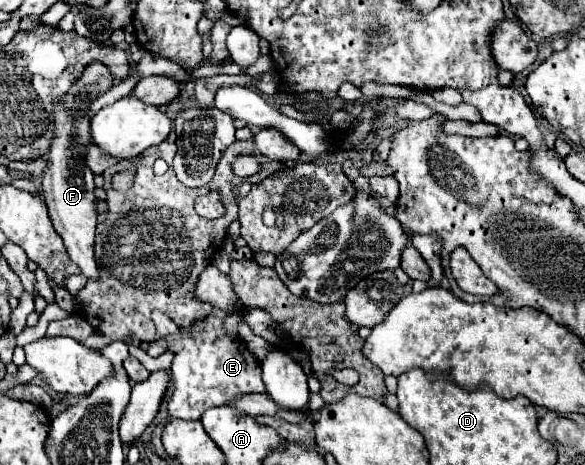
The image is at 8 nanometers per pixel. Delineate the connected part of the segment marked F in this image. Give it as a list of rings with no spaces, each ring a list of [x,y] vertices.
[[[93,61],[85,67],[83,75],[73,83],[73,87],[55,101],[55,131],[53,139],[47,149],[47,167],[43,171],[43,195],[49,209],[49,217],[53,221],[55,231],[61,235],[67,253],[75,265],[79,265],[81,273],[87,279],[97,275],[97,263],[93,257],[93,239],[95,239],[95,225],[97,225],[97,211],[95,211],[95,183],[93,173],[87,167],[87,145],[91,143],[89,135],[89,109],[91,103],[113,87],[113,75],[107,65],[101,61]]]

